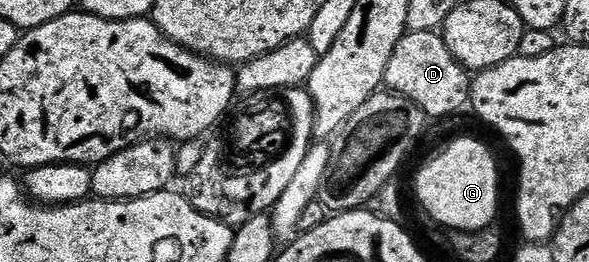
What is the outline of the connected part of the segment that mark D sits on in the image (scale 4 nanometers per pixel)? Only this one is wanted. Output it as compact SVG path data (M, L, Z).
M435 30L408 31L403 35L386 65L383 86L421 107L429 120L444 119L454 114L470 99L469 72L450 53L443 38Z

